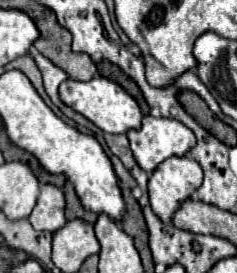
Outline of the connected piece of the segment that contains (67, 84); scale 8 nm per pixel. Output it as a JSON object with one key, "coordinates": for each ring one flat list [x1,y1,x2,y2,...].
{"coordinates":[[96,76,88,82,80,82,80,80,64,80,60,84,60,100,70,106,72,110,76,110,78,114,82,114,84,118,88,118,90,122,94,122,102,132,110,132,110,134,124,134,128,130,138,130,140,128,140,120,142,120,142,112,136,104,136,100,116,82,104,78,104,76]]}

